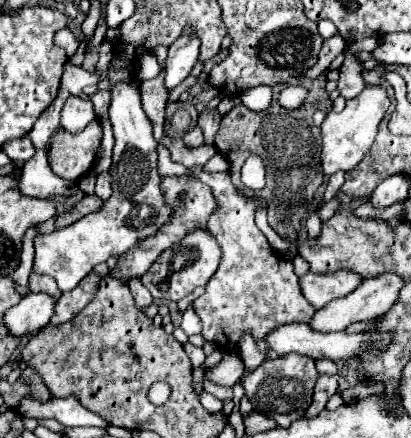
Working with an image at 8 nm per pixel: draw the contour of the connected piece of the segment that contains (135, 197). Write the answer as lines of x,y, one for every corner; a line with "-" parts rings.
116,82
110,96
108,116
116,138
110,166
114,194
104,202
100,212
84,216
76,224
54,230
52,234
40,234
34,238
34,272
52,276
62,292
74,290
96,264
106,262
108,258
118,258
138,240
156,234
170,216
170,208
164,204
164,196
160,192
160,176
156,168
158,142
152,136
152,124
140,102
140,82

